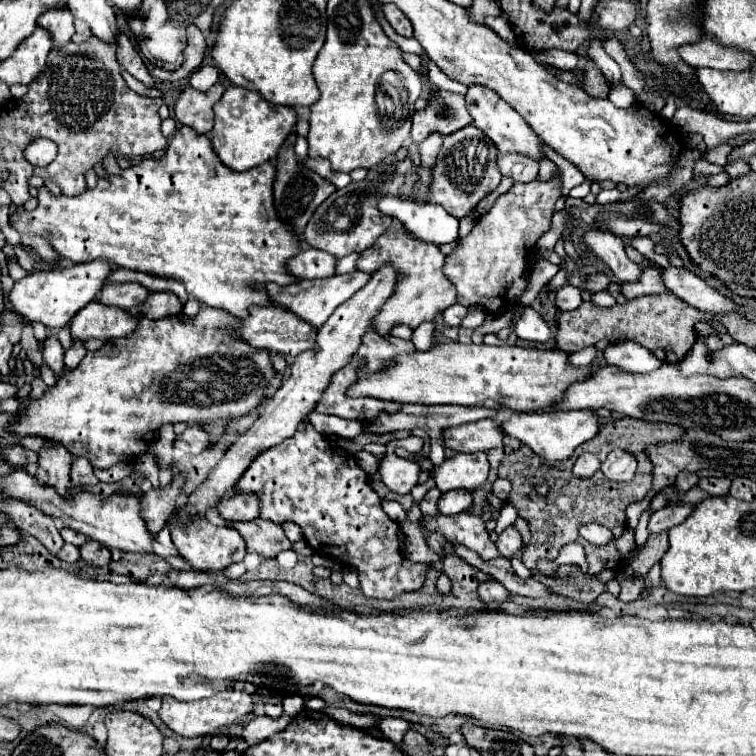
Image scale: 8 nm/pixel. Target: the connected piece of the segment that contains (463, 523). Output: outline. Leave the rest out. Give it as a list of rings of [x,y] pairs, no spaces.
[[[462,512],[460,515],[446,517],[446,515],[438,513],[436,517],[422,519],[422,527],[426,531],[444,535],[452,543],[466,545],[468,549],[476,551],[484,561],[498,557],[496,543],[490,541],[490,537],[486,533],[485,522],[478,515]]]

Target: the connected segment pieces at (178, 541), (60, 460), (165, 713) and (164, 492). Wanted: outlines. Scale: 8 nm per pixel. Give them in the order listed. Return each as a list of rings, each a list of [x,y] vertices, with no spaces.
[[[188,519],[184,525],[174,525],[170,531],[174,545],[194,571],[222,571],[232,563],[240,563],[246,555],[244,539],[236,529],[212,525],[208,519]]]
[[[50,443],[50,447],[40,451],[36,479],[46,487],[54,487],[62,495],[70,495],[70,463],[72,455],[66,447]]]
[[[228,689],[224,693],[218,693],[210,699],[194,701],[194,703],[182,703],[174,697],[162,697],[162,709],[158,711],[160,719],[178,735],[182,737],[198,737],[198,735],[214,735],[226,725],[238,723],[244,715],[252,713],[252,697],[246,691],[234,691]]]
[[[174,477],[166,489],[152,489],[142,495],[140,511],[142,519],[146,519],[146,527],[150,527],[150,535],[158,535],[158,531],[166,525],[166,519],[174,513],[182,485],[184,477]]]

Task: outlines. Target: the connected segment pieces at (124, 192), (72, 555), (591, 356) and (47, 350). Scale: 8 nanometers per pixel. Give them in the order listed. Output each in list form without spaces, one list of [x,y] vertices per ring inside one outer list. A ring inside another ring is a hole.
[[[180,127],[160,159],[142,159],[120,175],[106,173],[98,177],[94,189],[86,189],[82,195],[52,195],[46,187],[40,187],[36,197],[38,207],[34,211],[10,213],[10,225],[26,235],[50,233],[48,243],[66,261],[86,263],[90,259],[104,259],[114,269],[124,267],[152,277],[174,279],[184,283],[188,295],[202,305],[244,319],[248,317],[250,305],[276,305],[264,289],[252,289],[252,283],[276,283],[284,287],[296,281],[286,273],[284,265],[300,251],[300,235],[276,219],[272,183],[274,165],[270,161],[250,171],[236,173],[220,163],[210,137],[198,135],[190,127]]]
[[[62,545],[62,549],[60,549],[60,553],[58,553],[58,559],[62,559],[62,561],[66,561],[66,563],[74,563],[74,561],[78,561],[80,559],[80,555],[78,555],[78,547],[74,547],[74,545]]]
[[[590,346],[579,352],[571,354],[568,361],[575,367],[587,366],[595,359],[597,352],[598,351],[595,346]]]
[[[48,335],[48,339],[44,341],[42,357],[56,375],[62,375],[62,371],[64,371],[64,349],[62,349],[56,335]]]

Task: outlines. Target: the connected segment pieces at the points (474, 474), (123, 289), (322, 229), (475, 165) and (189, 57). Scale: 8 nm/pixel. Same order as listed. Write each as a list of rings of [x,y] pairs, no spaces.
[[[456,453],[454,457],[448,457],[442,465],[434,465],[432,477],[442,493],[450,489],[474,491],[476,487],[484,485],[488,469],[490,465],[486,453]]]
[[[112,283],[106,285],[100,295],[98,303],[106,303],[108,307],[136,307],[140,305],[148,295],[148,289],[144,289],[140,283]]]
[[[388,155],[382,163],[378,163],[376,167],[368,171],[368,177],[362,183],[350,183],[348,187],[338,189],[310,217],[310,223],[306,225],[302,233],[304,243],[312,249],[326,251],[338,259],[350,253],[362,253],[388,229],[388,225],[392,225],[392,219],[384,219],[382,213],[376,209],[376,203],[378,203],[378,197],[400,191],[408,169],[412,169],[410,159],[396,161],[394,155]]]
[[[468,125],[452,135],[444,137],[442,151],[438,153],[436,165],[432,167],[432,183],[428,191],[428,201],[442,205],[456,219],[466,217],[488,193],[500,185],[500,171],[496,159],[490,157],[490,139],[478,131],[478,127]]]
[[[190,25],[186,29],[188,33],[188,45],[184,49],[184,63],[178,71],[164,71],[160,67],[152,67],[152,75],[156,79],[162,79],[162,81],[182,81],[186,79],[192,71],[196,71],[200,65],[202,65],[202,59],[204,59],[204,53],[206,53],[206,39],[202,35],[202,31],[196,27],[196,25]]]

